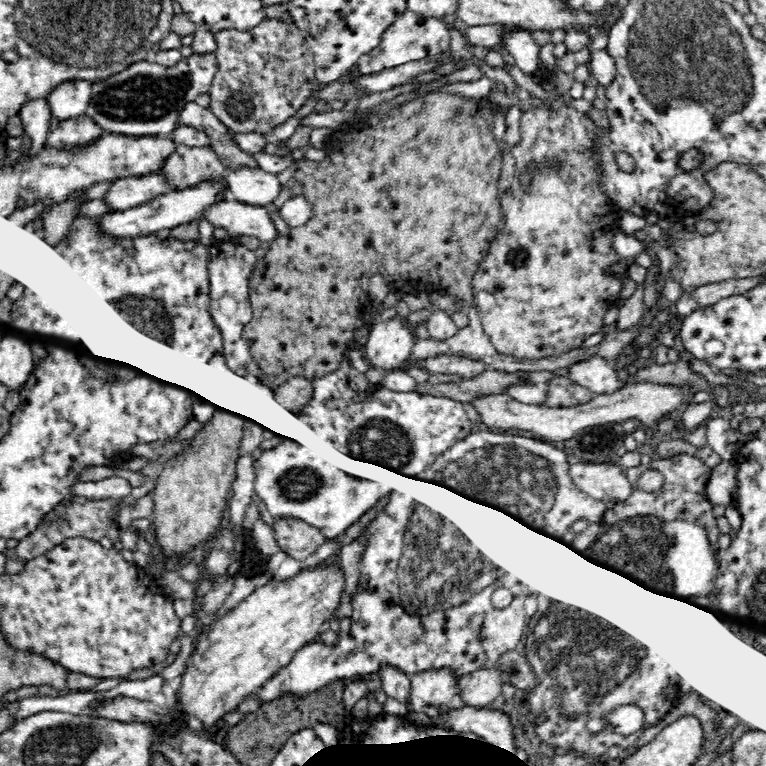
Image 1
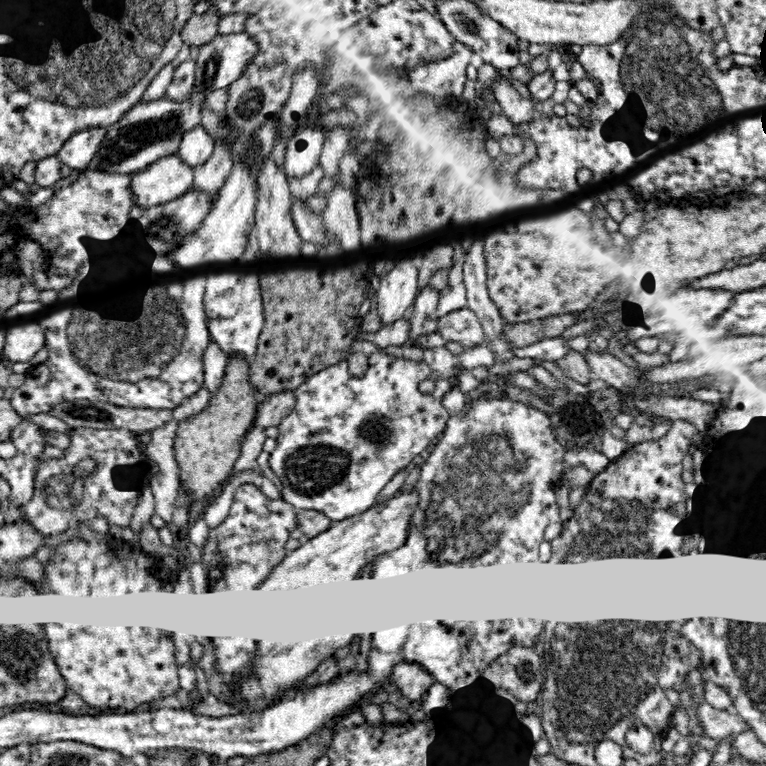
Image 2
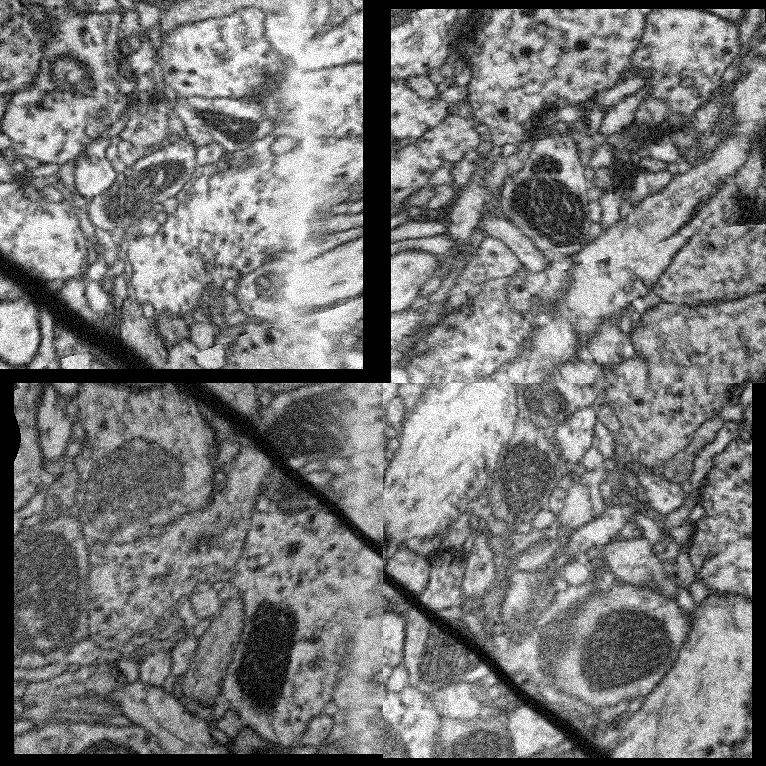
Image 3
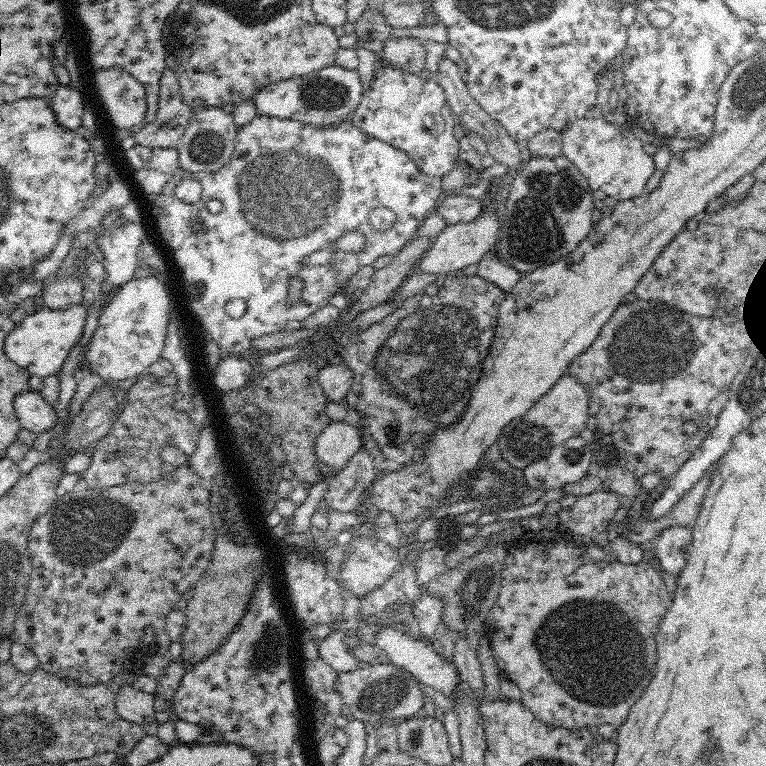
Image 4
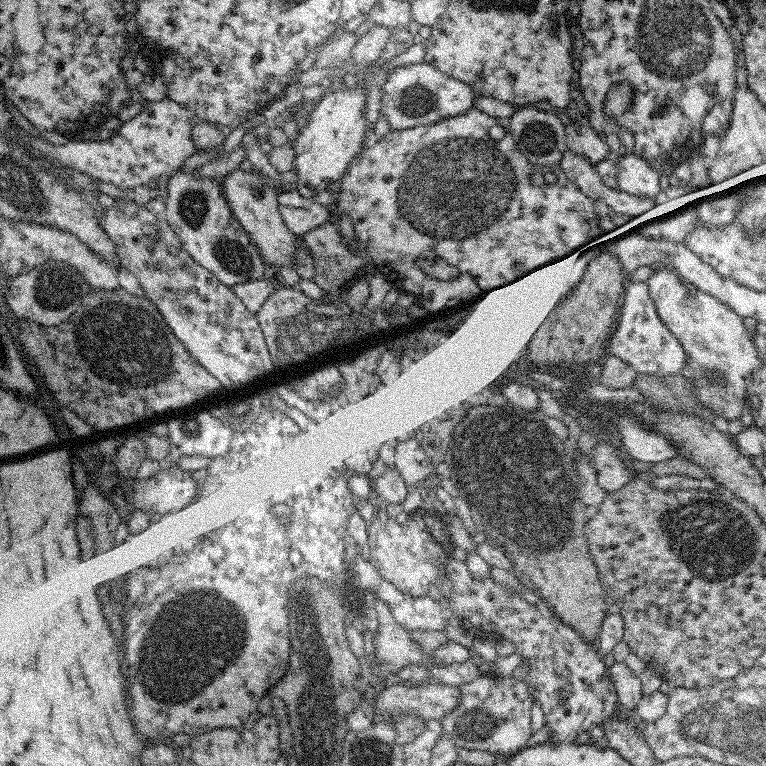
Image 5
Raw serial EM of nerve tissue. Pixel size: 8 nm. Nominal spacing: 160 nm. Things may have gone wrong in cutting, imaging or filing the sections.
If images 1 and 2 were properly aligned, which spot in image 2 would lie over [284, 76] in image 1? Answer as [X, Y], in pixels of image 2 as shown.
[302, 49]

